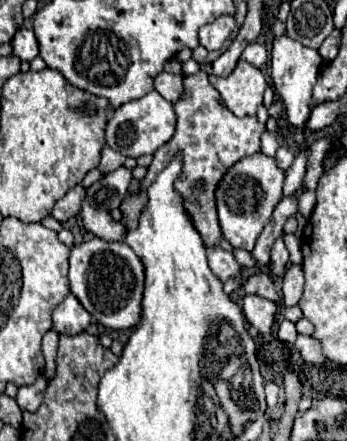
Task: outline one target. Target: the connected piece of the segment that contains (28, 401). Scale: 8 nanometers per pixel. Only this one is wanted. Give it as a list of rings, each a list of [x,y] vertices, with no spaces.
[[[41,368],[37,380],[29,386],[21,386],[19,392],[17,392],[17,404],[21,406],[21,410],[37,412],[37,408],[43,402],[45,388],[47,388],[47,376],[45,376],[45,368]]]

